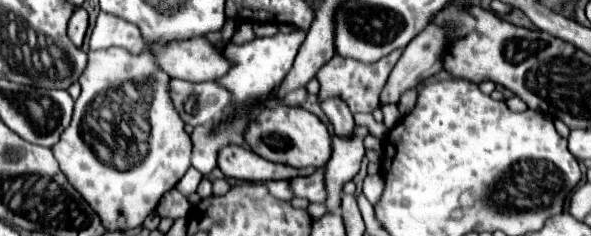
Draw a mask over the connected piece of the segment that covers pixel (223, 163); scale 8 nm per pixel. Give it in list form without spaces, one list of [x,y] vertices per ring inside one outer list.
[[[230,146],[222,148],[218,154],[220,170],[236,180],[244,182],[266,182],[266,180],[292,180],[296,176],[310,176],[314,168],[290,168],[284,164],[274,164],[252,152],[244,146]]]

